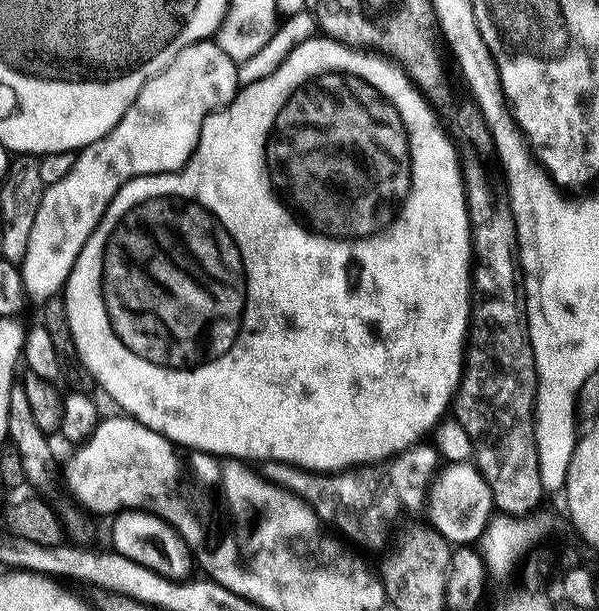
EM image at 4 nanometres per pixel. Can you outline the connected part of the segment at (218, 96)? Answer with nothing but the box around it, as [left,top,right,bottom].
[20,41,240,303]

